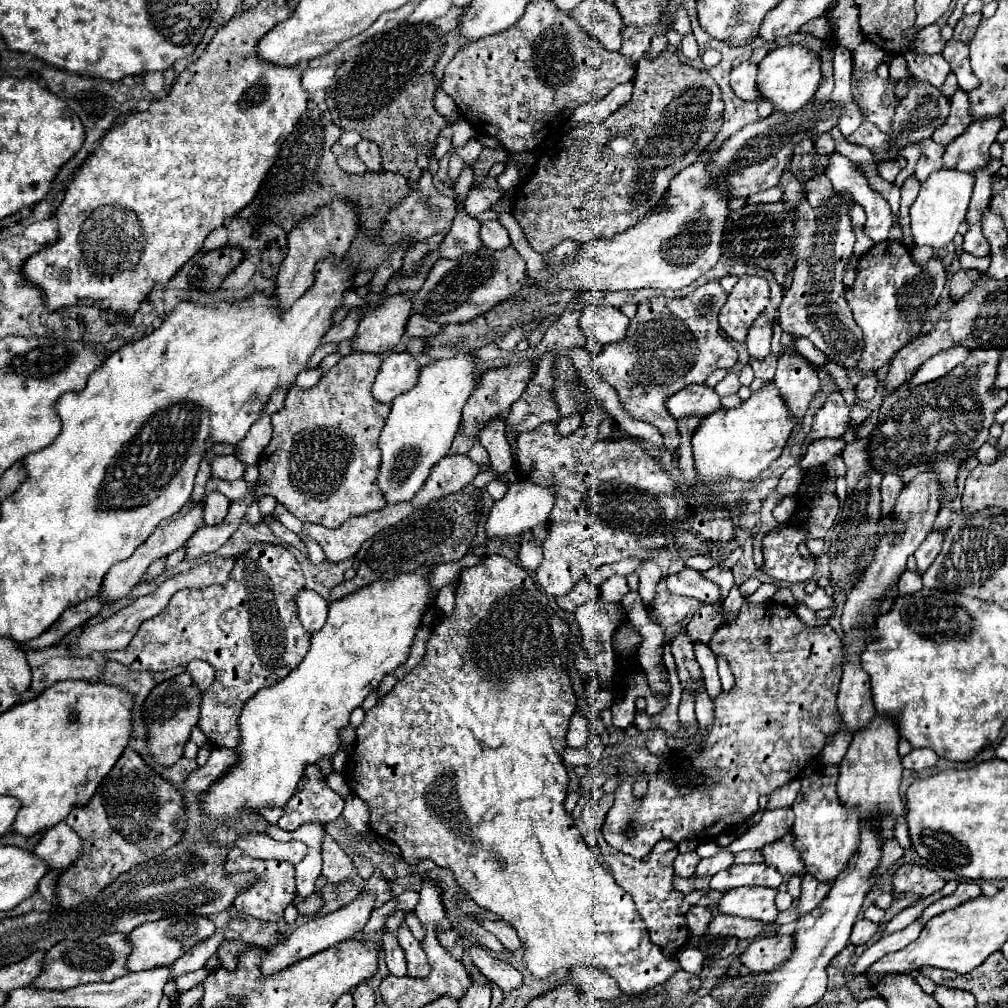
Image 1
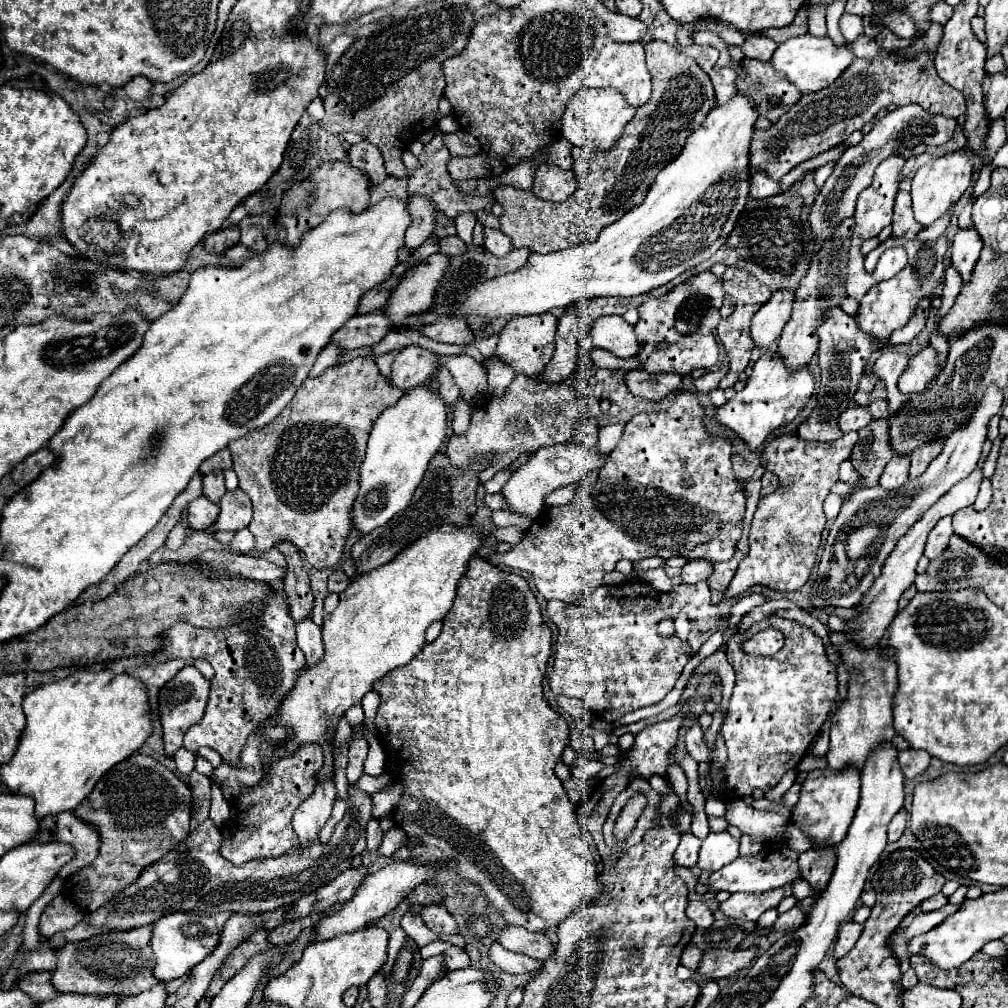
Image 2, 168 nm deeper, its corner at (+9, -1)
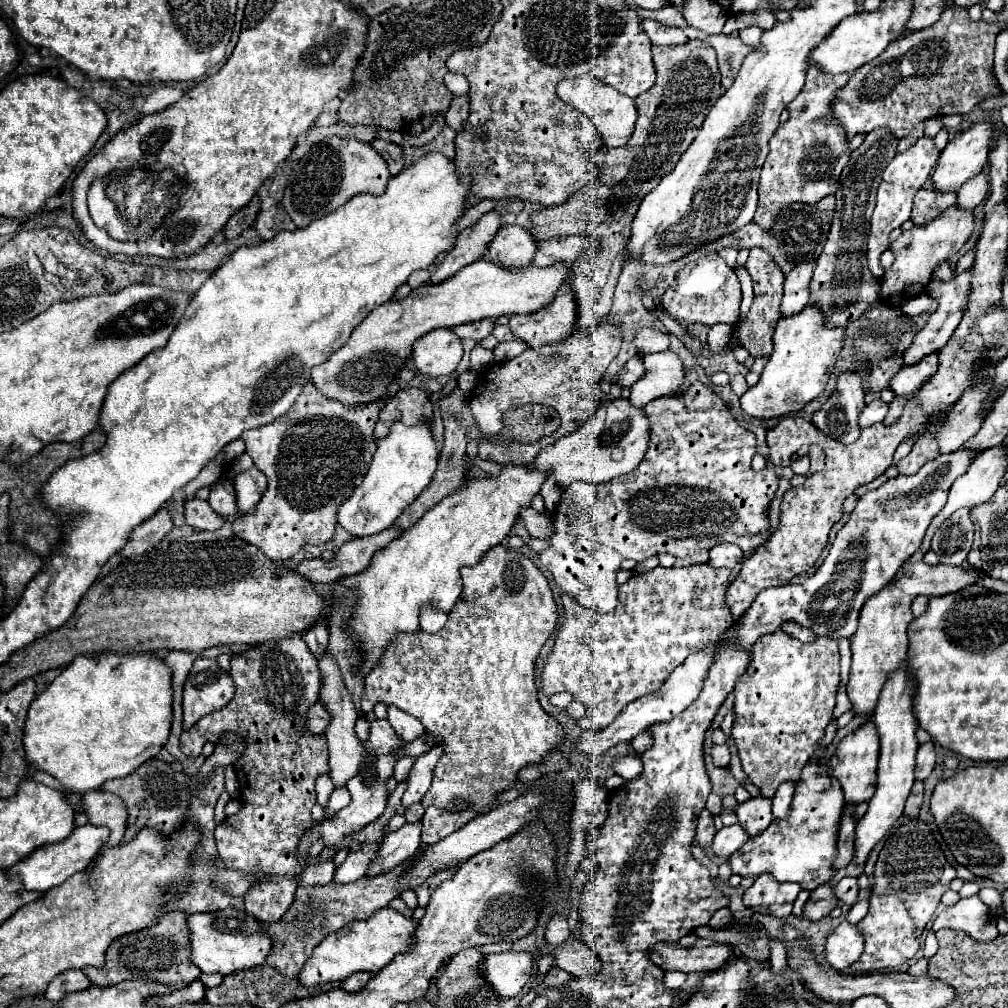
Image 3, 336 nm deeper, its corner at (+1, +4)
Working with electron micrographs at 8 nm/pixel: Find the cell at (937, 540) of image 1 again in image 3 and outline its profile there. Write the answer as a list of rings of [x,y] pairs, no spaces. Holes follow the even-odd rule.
[[[970,508],[956,510],[932,536],[932,546],[942,564],[962,566],[970,552],[974,526],[970,522]]]

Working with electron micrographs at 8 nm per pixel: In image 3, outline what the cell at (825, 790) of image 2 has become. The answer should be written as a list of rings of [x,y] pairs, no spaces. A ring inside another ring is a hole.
[[[862,724],[838,744],[830,768],[842,784],[846,804],[860,804],[872,798],[872,792],[876,790],[876,752],[880,752],[880,740],[876,740],[876,728],[872,728],[872,724]]]

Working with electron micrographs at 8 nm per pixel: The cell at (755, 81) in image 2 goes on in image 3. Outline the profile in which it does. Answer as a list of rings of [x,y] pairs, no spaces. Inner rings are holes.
[[[810,66],[802,92],[788,106],[790,118],[786,126],[778,126],[770,140],[770,154],[758,186],[758,210],[754,214],[754,222],[762,228],[774,228],[780,212],[794,202],[816,204],[824,196],[836,192],[840,174],[850,160],[850,148],[844,128],[840,128],[840,122],[832,120],[832,104],[836,92],[842,90],[848,80],[850,74],[828,76],[816,66]]]

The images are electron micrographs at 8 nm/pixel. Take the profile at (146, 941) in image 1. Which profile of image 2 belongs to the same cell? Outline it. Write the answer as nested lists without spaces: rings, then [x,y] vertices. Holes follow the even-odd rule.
[[[174,913],[174,915],[166,915],[162,919],[158,919],[152,925],[152,953],[156,957],[156,965],[154,965],[154,977],[158,977],[160,981],[170,981],[170,979],[178,979],[184,973],[188,973],[194,965],[198,965],[206,955],[212,953],[212,949],[216,947],[220,937],[220,929],[216,927],[212,917],[206,915],[198,915],[198,913]]]

